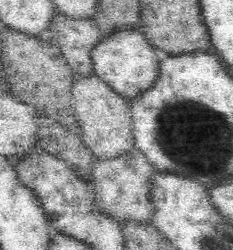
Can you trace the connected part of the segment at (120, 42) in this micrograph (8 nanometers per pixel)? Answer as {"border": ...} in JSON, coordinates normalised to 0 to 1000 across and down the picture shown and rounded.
{"border":[[[524,116],[425,156],[386,192],[399,288],[536,392],[571,392],[635,356],[687,292],[691,216],[639,176],[601,116]]]}

